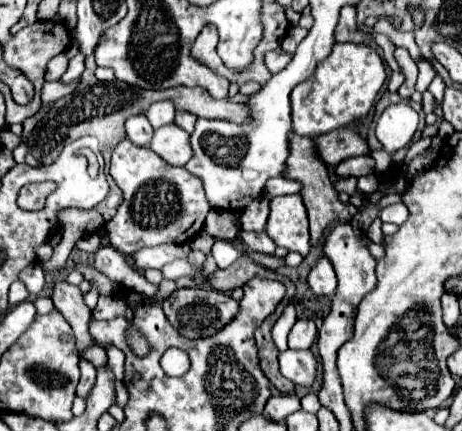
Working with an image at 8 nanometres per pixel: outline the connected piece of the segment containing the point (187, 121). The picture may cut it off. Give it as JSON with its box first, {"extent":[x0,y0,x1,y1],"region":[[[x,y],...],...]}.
{"extent":[175,111,197,133],"region":[[[177,111],[177,115],[175,115],[175,123],[177,125],[183,125],[187,129],[187,133],[193,131],[195,121],[197,121],[197,117],[193,113],[187,113],[187,111]]]}

